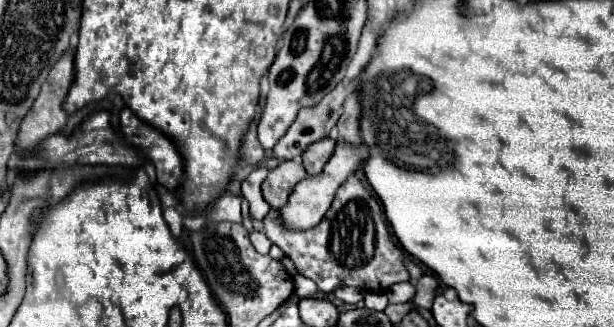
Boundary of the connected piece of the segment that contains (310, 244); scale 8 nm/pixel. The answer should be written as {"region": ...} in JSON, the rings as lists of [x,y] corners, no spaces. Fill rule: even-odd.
{"region":[[[353,174],[347,178],[347,182],[341,184],[331,208],[327,210],[325,218],[315,228],[303,230],[303,232],[279,230],[279,226],[275,226],[275,222],[267,222],[267,218],[263,218],[263,224],[265,224],[265,234],[271,238],[271,242],[277,244],[285,252],[285,256],[293,260],[299,274],[317,282],[321,292],[329,294],[339,286],[363,288],[363,292],[369,292],[369,290],[371,292],[385,292],[385,290],[389,290],[389,286],[409,280],[409,270],[403,262],[403,252],[395,242],[391,242],[389,228],[387,228],[385,216],[381,212],[381,206],[377,202],[375,194],[369,188],[365,188],[361,184],[361,180]]]}

